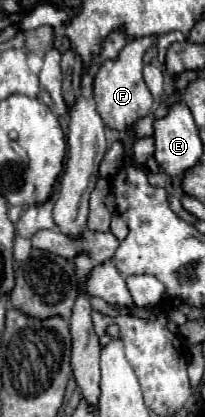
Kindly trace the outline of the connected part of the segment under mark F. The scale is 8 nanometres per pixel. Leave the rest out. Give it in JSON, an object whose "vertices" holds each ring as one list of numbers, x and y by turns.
{"vertices":[[145,36,145,38,133,38,127,42,127,46,119,52,117,60,105,60,95,76,93,90,95,90,95,102,97,102,97,112,105,126,125,132,127,126,133,126,139,118,147,116,153,108,153,96,149,88,145,86,143,80,143,54,147,52,149,46,157,42,157,36]]}

